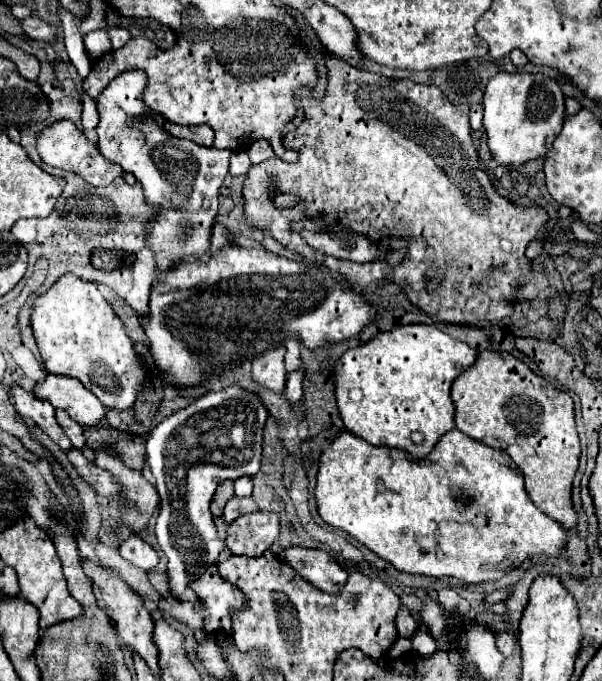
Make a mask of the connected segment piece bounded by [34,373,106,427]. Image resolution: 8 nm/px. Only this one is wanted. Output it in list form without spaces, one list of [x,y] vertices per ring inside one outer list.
[[[48,373],[34,385],[34,395],[64,409],[76,423],[84,427],[98,427],[106,415],[104,405],[78,379]]]

